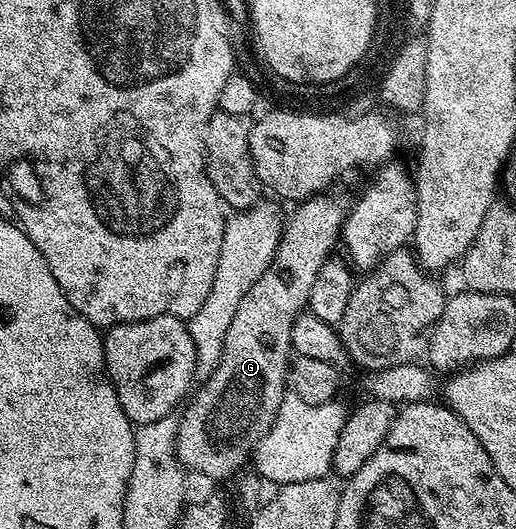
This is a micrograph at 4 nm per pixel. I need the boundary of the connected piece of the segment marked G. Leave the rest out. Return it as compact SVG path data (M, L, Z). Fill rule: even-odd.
M313 197L310 205L301 202L293 215L291 212L284 228L284 236L268 271L262 273L262 277L258 277L254 285L250 285L246 297L242 297L242 305L238 305L238 313L234 313L230 321L230 329L226 329L220 366L207 381L201 382L204 383L201 387L199 384L195 388L191 396L192 408L189 409L188 416L180 419L178 436L178 454L189 472L197 471L200 475L220 479L231 471L242 470L247 463L249 466L256 446L262 441L262 437L266 437L278 417L278 409L289 386L288 372L294 355L292 326L307 308L310 289L314 289L314 281L318 278L318 269L322 269L325 261L335 252L332 250L341 242L344 221L350 210L347 202L339 204L334 199L324 198L328 197Z

